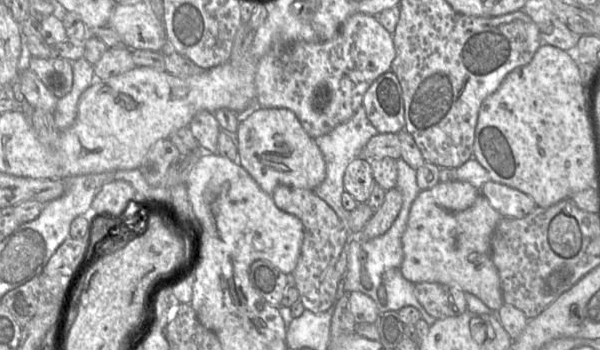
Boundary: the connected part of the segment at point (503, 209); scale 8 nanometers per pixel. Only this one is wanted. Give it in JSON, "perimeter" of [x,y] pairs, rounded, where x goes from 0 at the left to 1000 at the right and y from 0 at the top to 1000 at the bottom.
{"perimeter":[[[818,511],[803,531],[800,549],[837,620],[870,623],[893,591],[882,557]]]}

